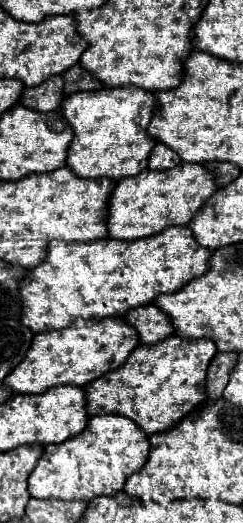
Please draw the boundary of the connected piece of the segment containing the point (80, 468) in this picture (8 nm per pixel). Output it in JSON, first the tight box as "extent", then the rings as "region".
{"extent":[29,415,149,501],"region":[[[95,415],[89,417],[87,427],[73,439],[67,439],[57,445],[45,445],[43,455],[29,477],[29,493],[35,499],[63,499],[63,501],[73,501],[73,499],[89,501],[99,495],[113,495],[123,489],[123,483],[129,475],[141,469],[147,455],[149,455],[147,433],[137,429],[133,421],[121,415]]]}

